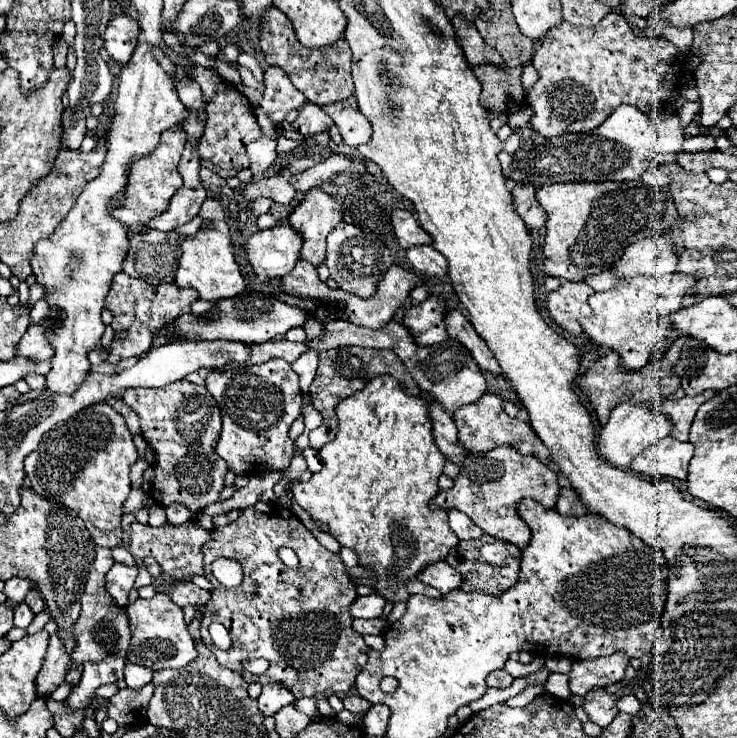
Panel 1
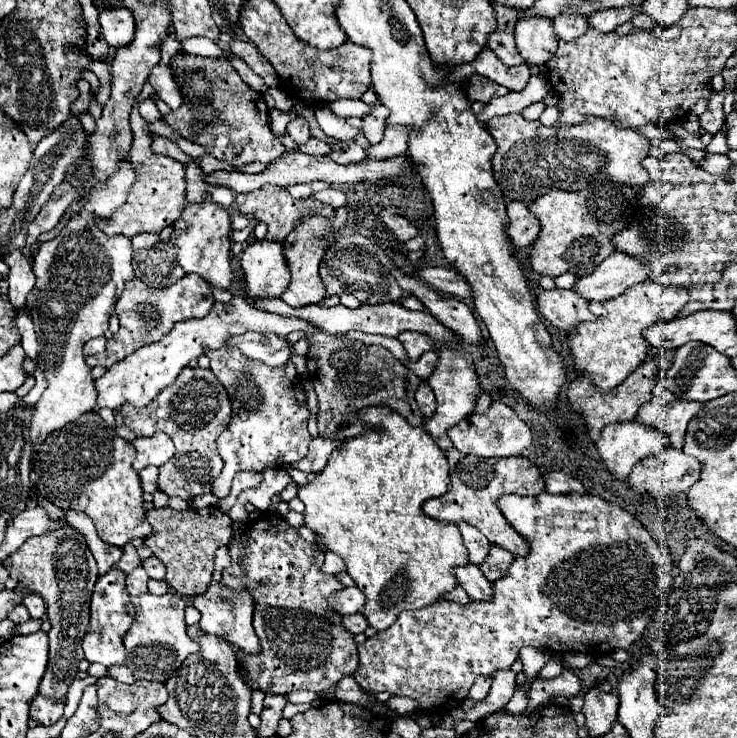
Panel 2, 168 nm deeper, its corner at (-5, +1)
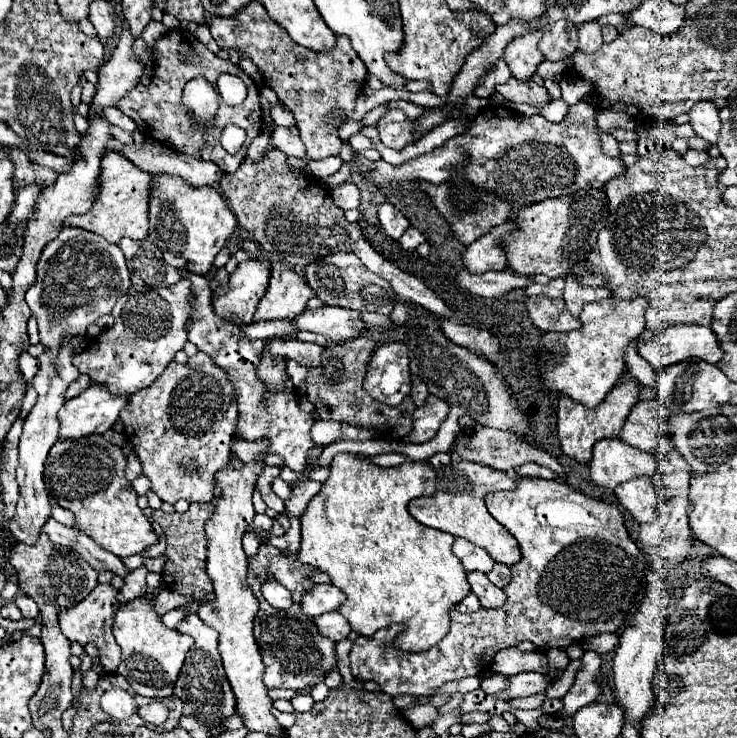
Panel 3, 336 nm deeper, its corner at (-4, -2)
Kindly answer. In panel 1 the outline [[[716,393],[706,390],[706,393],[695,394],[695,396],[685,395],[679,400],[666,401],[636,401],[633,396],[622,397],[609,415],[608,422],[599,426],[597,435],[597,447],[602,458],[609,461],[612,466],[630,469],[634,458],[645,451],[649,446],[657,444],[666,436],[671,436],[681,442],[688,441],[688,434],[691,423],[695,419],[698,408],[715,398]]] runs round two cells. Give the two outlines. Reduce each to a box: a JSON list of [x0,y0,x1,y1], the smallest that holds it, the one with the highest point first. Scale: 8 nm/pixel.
[[652,390,715,442],[597,395,675,469]]

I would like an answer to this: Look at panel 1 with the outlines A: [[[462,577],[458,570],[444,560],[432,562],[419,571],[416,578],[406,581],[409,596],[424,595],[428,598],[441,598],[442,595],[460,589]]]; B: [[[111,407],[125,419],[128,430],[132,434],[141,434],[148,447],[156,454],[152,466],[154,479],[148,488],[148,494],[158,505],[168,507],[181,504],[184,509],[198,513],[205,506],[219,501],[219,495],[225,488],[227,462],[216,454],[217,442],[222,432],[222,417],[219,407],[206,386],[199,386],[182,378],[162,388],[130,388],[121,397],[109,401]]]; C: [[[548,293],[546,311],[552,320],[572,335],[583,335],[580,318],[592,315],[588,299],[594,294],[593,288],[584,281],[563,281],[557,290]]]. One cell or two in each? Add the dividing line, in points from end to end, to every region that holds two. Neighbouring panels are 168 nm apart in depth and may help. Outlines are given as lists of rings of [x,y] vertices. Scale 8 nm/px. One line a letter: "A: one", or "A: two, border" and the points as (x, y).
A: two, border (415, 579), (420, 579), (424, 583), (431, 585), (442, 594)
B: two, border (120, 398), (138, 416), (140, 432)
C: one

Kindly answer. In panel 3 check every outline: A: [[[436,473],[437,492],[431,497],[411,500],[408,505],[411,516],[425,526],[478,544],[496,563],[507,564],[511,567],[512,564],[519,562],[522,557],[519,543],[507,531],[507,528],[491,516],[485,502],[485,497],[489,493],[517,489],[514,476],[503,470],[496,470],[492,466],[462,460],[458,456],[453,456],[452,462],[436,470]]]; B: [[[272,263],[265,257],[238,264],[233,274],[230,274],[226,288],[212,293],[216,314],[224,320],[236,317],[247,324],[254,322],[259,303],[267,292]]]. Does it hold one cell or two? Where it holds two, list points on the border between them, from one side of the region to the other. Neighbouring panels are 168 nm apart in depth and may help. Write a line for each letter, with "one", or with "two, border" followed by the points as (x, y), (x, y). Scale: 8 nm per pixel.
A: one
B: one

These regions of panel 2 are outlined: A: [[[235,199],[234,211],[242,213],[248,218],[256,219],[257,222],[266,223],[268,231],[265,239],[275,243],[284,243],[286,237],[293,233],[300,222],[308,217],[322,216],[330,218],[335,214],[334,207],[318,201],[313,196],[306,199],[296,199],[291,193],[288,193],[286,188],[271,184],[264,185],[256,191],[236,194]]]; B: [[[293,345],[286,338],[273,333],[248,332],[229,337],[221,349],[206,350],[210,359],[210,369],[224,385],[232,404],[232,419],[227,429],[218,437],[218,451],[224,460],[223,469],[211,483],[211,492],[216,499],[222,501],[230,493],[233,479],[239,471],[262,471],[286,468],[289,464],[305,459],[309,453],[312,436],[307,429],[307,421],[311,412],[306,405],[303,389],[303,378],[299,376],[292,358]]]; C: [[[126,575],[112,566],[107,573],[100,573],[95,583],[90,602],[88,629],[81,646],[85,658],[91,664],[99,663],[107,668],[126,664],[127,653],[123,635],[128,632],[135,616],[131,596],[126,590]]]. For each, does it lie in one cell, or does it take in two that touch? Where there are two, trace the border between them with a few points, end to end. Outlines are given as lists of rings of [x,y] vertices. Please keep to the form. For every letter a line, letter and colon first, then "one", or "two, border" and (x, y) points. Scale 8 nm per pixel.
A: one
B: two, border (225, 346), (236, 347), (249, 359), (259, 360), (269, 366), (279, 366), (290, 360)
C: one

